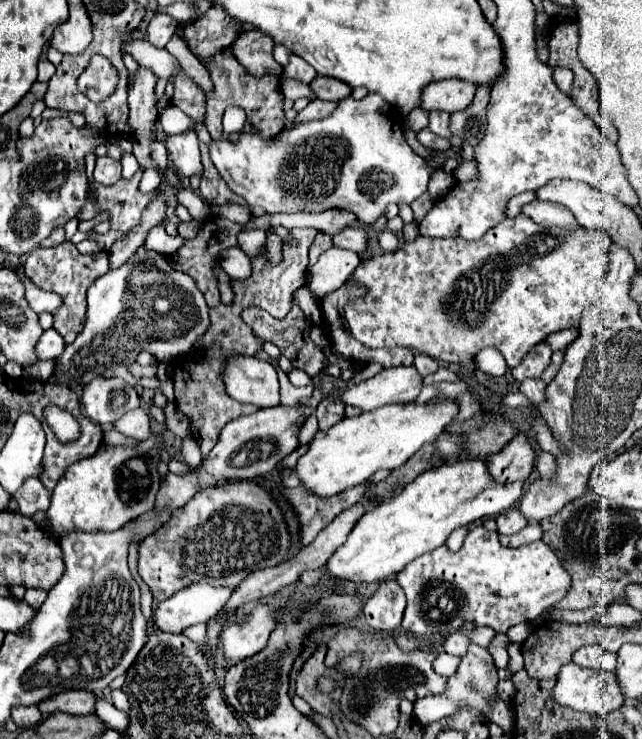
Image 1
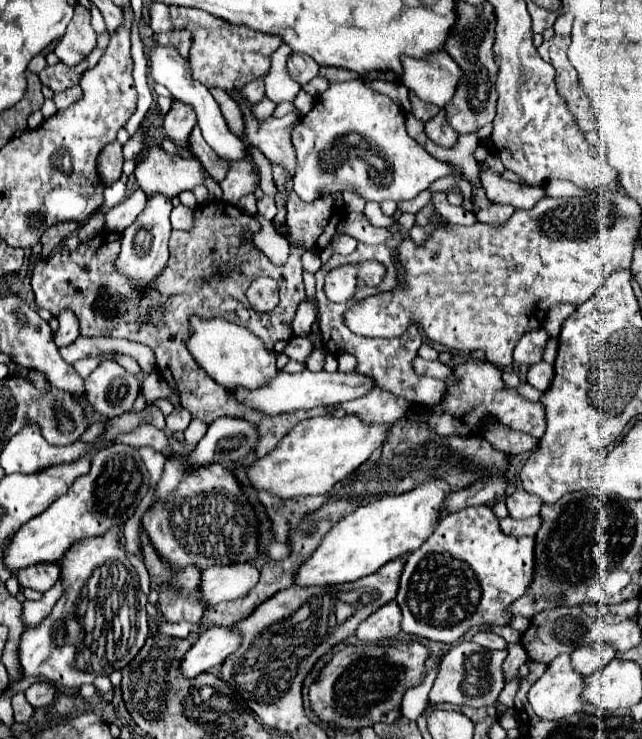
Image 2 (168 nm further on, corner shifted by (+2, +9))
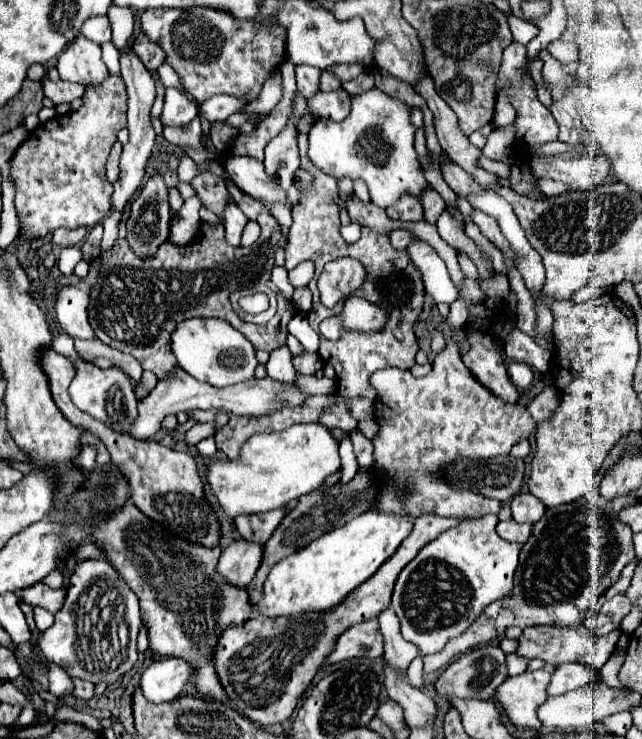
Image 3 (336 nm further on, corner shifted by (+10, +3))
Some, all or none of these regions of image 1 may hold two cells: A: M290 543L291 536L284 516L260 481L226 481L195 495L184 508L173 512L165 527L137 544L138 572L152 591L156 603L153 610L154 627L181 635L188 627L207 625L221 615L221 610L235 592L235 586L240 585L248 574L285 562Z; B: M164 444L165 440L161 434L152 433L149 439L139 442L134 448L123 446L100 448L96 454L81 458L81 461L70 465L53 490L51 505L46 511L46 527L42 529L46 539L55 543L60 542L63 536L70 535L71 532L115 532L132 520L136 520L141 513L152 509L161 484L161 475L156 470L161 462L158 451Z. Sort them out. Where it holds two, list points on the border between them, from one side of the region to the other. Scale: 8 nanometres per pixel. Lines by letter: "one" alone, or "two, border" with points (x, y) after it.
A: two, border (234, 588), (231, 586), (212, 585), (200, 580), (184, 586), (179, 591), (156, 603)
B: one

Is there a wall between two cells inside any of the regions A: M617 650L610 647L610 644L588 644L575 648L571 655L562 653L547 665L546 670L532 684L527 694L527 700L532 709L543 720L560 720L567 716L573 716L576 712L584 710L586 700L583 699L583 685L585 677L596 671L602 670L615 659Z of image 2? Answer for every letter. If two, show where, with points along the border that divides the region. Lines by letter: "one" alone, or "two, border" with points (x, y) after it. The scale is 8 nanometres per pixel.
A: two, border (571, 655), (570, 662), (572, 667), (585, 676)

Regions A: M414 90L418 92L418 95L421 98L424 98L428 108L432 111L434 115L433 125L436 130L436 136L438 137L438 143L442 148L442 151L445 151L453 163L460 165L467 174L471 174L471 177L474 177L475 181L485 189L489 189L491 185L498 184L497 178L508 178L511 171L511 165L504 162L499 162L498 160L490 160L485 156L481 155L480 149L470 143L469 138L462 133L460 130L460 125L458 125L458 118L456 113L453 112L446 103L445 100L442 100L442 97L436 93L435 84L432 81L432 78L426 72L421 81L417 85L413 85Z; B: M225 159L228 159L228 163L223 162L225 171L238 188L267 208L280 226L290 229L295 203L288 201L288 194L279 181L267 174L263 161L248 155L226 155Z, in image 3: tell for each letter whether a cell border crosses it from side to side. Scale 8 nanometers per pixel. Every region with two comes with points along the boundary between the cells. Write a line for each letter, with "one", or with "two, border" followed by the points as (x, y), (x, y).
A: two, border (481, 155), (478, 158), (478, 164), (498, 177)
B: two, border (255, 199), (262, 199), (269, 203), (282, 203), (291, 211)

